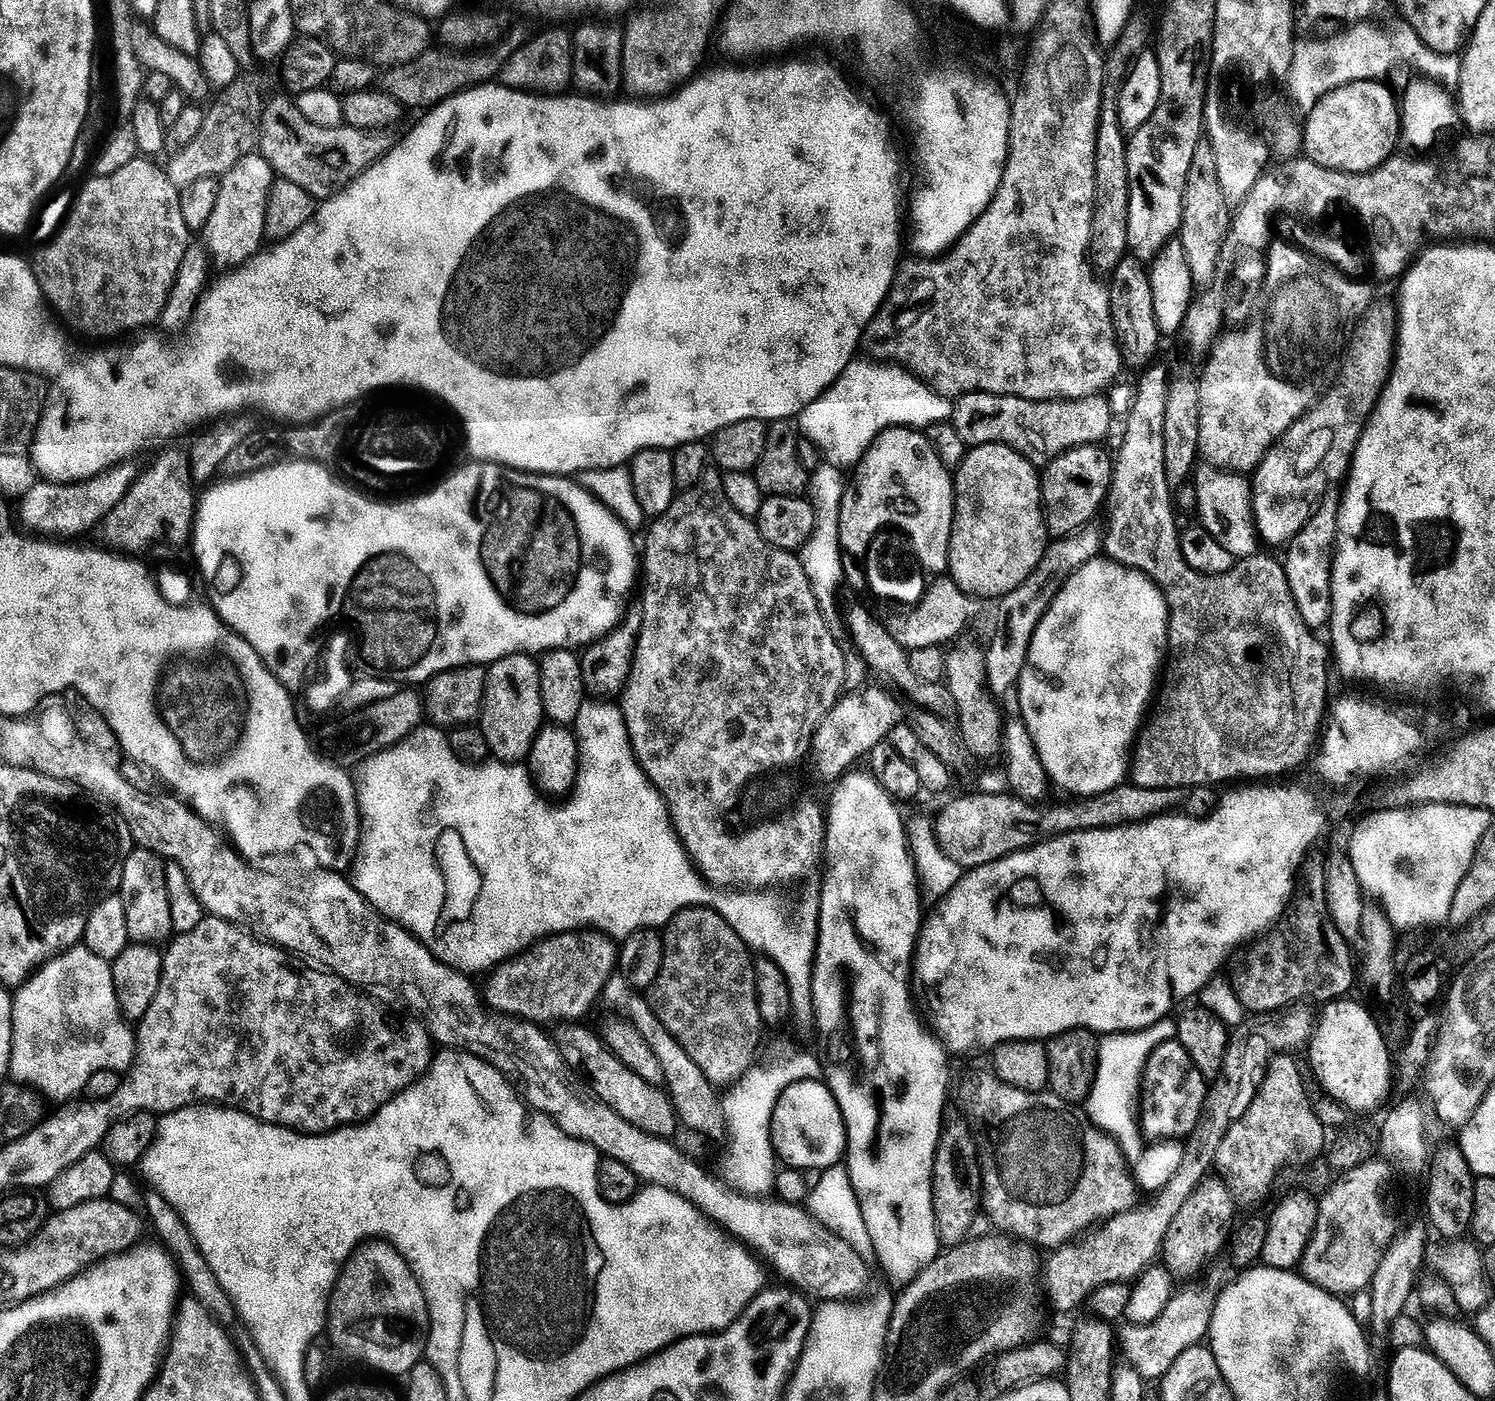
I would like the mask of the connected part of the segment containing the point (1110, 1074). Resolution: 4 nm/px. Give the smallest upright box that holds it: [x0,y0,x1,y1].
[1086,1018,1178,1164]

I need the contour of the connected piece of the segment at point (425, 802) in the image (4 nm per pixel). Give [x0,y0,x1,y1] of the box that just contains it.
[358,703,776,974]

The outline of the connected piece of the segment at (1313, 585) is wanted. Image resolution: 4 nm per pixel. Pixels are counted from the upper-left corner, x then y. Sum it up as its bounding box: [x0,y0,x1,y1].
[1283,519,1338,634]

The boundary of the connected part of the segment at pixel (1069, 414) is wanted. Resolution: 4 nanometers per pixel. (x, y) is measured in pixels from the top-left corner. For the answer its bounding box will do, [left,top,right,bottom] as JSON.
[950,392,1114,462]

